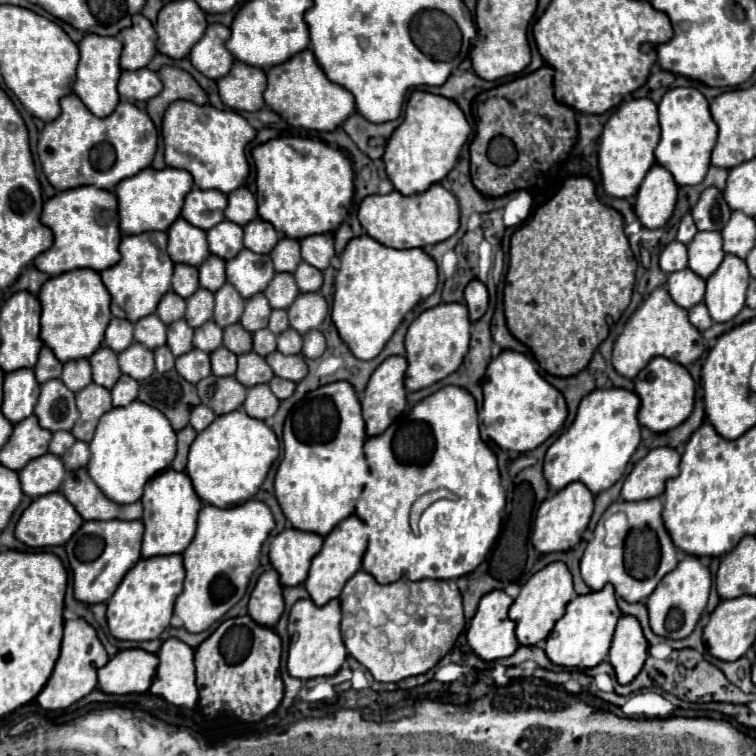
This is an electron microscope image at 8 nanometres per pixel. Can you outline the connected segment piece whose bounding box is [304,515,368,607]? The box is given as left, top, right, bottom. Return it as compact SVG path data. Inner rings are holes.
M350 515L348 519L344 519L342 523L338 523L332 533L324 539L324 547L322 551L312 559L312 567L308 573L308 579L304 581L306 591L310 593L310 599L320 607L326 605L330 599L336 599L342 591L342 587L346 585L346 581L360 571L362 567L362 555L366 551L366 543L368 543L368 533L366 533L366 525L364 521L360 521L356 515Z

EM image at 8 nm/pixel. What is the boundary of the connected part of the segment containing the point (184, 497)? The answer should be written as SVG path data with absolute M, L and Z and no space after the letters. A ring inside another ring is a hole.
M166 469L152 477L146 483L144 495L142 495L142 505L144 505L144 517L142 523L146 527L144 531L144 541L142 541L142 557L158 557L158 555L174 555L182 553L186 545L190 545L196 529L196 519L200 511L200 499L194 493L190 479L186 473L178 473L174 469Z

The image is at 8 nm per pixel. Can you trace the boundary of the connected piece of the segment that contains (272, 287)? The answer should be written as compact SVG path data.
M276 273L274 281L270 281L264 295L270 301L272 309L288 309L298 297L298 293L300 291L292 273Z

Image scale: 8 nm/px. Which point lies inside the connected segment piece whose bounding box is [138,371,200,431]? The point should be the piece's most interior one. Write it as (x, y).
(168, 392)

